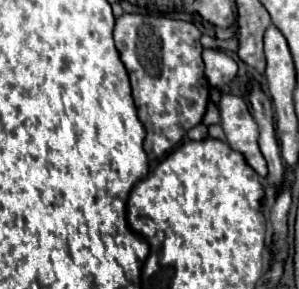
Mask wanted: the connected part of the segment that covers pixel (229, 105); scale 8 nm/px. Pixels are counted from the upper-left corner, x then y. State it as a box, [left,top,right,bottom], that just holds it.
[220,95,266,177]

